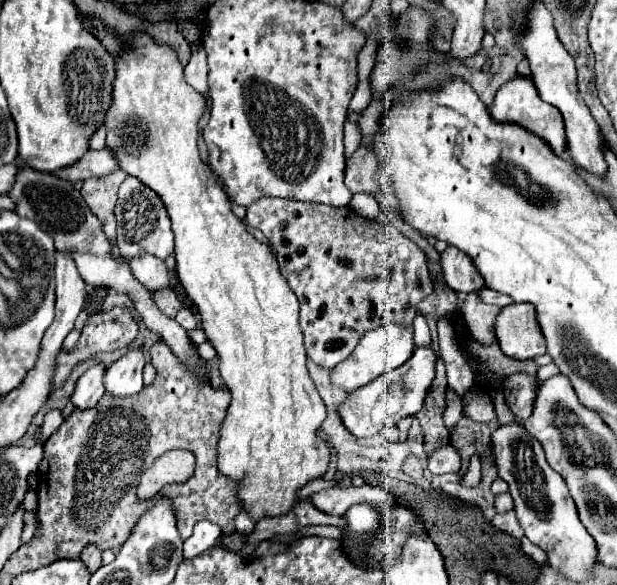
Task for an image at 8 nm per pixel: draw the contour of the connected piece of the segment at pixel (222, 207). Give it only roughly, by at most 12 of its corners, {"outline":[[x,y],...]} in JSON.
{"outline":[[173,49],[115,61],[107,147],[173,223],[253,521],[329,463],[299,303],[197,149]]}

